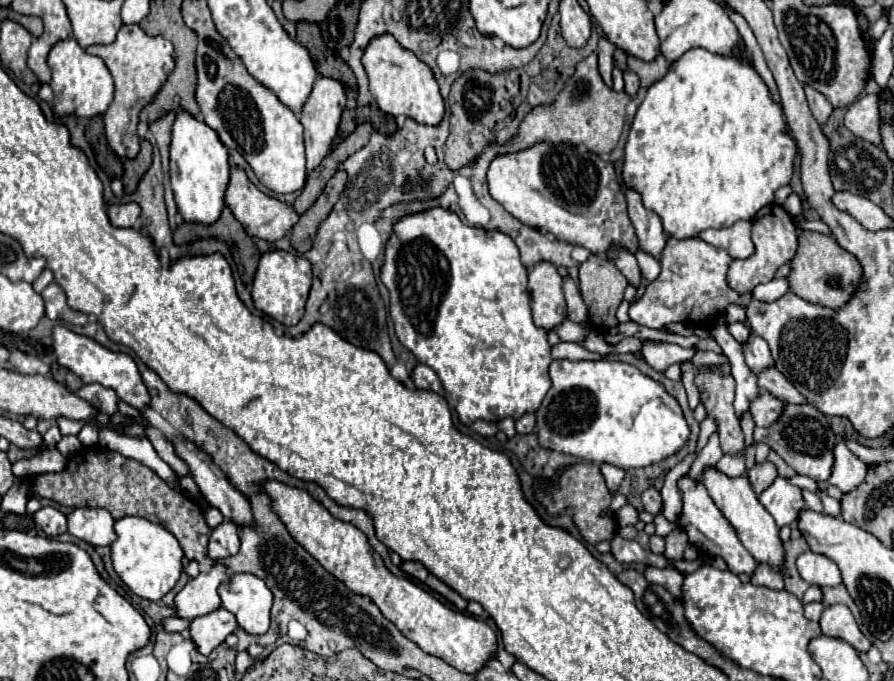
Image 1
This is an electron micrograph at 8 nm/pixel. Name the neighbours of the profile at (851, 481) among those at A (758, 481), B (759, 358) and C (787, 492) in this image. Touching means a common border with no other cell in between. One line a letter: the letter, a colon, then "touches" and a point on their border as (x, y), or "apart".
A: apart
B: apart
C: apart

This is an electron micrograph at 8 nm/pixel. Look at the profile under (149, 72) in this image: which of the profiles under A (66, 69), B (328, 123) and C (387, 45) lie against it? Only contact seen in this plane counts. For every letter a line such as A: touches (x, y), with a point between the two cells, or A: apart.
A: touches (109, 72)
B: apart
C: apart

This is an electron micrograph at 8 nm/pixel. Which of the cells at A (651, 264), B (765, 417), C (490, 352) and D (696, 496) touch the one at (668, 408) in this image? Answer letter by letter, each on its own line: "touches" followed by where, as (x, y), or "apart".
A: apart
B: apart
C: touches (550, 386)
D: apart

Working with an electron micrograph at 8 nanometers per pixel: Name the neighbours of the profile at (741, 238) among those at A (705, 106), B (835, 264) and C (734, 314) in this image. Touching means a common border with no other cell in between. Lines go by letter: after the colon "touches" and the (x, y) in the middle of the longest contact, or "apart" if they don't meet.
A: touches (724, 226)
B: apart
C: apart

